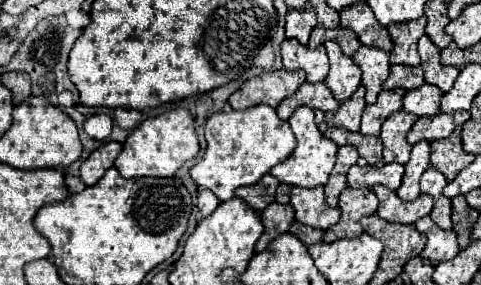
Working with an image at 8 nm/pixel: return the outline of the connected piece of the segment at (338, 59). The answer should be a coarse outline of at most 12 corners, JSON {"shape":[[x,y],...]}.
{"shape":[[326,41],[330,73],[326,85],[346,101],[360,85],[362,71],[336,41]]}

